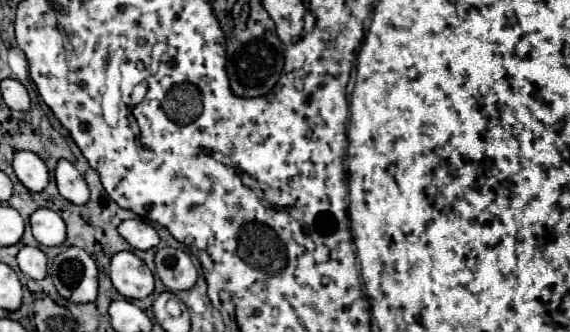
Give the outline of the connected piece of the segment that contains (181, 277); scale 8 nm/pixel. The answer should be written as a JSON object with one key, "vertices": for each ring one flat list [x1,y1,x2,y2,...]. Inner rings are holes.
{"vertices":[[172,247,160,249,156,253,156,271,162,283,172,293,194,287,198,279,198,273,196,273,196,267,190,255,180,249,172,249]]}

